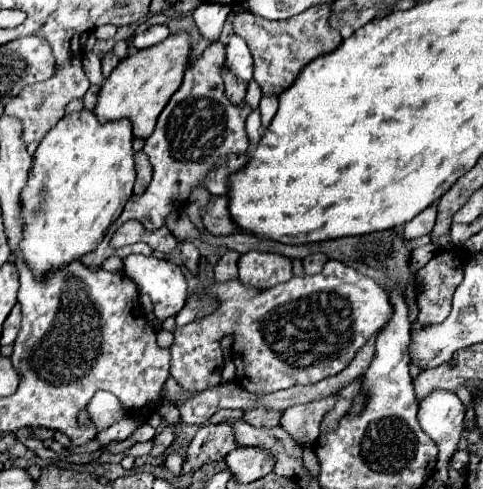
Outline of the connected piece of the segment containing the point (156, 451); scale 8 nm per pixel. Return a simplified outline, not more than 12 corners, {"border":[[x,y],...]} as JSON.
{"border":[[166,425],[156,437],[150,457],[164,455],[172,445],[172,425]]}

